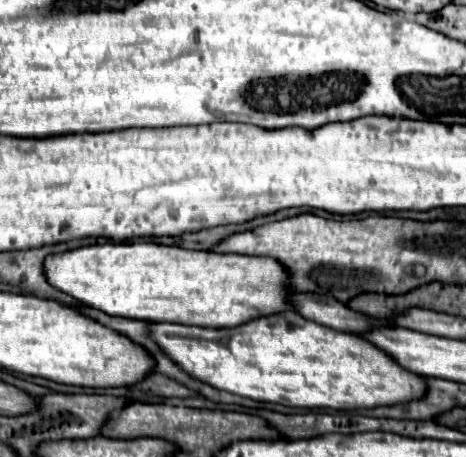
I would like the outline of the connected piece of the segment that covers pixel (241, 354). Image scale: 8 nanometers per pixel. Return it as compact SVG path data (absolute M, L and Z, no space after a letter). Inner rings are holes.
M284 312L250 320L238 328L152 324L152 338L190 376L238 396L294 408L358 410L424 398L424 376L404 370L372 342Z

